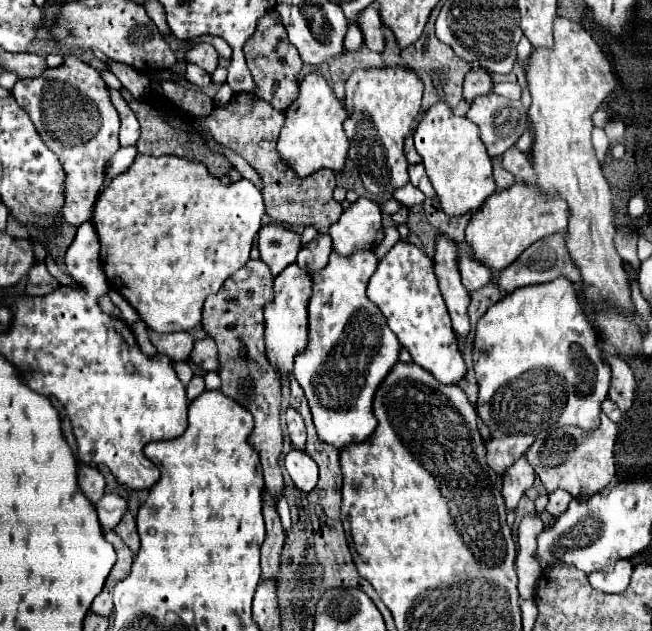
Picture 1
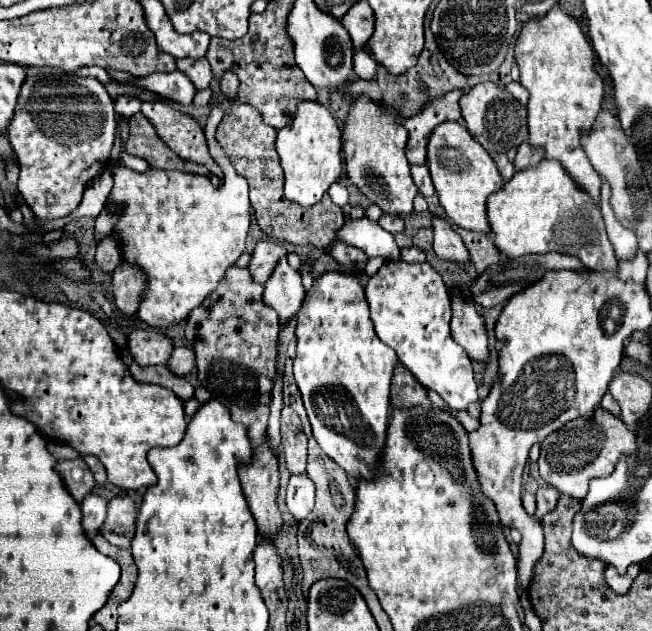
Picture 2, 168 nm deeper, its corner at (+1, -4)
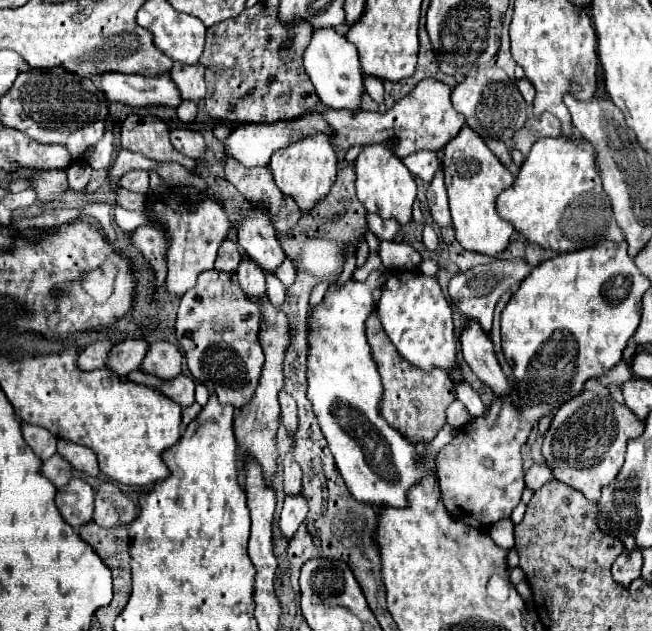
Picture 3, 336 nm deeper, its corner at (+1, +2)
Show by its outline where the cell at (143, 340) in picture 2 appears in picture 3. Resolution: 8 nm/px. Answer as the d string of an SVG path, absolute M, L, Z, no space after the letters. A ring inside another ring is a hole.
M125 339L109 355L107 367L117 375L129 375L131 371L141 367L141 361L145 359L149 351L149 341L145 339Z

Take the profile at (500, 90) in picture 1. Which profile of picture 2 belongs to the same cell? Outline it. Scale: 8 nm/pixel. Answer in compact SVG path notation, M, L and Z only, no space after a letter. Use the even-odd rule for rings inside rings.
M509 83L507 85L507 91L519 101L519 103L523 103L523 105L527 105L527 99L529 99L529 93L527 93L527 89L523 87L523 85L519 85L519 83Z

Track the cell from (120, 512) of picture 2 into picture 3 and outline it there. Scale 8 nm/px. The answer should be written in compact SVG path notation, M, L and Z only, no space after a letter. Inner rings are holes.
M101 483L97 487L93 521L99 527L127 527L135 517L137 509L133 501L115 483Z

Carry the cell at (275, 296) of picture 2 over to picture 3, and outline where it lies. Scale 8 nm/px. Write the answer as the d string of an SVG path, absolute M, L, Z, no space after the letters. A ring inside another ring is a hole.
M259 209L239 227L239 245L269 273L275 273L275 269L285 261L285 253L277 241L271 221Z

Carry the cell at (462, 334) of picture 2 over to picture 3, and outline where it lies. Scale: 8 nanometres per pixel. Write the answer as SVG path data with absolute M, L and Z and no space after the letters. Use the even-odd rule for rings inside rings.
M465 321L461 333L461 351L471 371L485 385L489 385L495 395L515 395L511 383L497 363L491 337L477 325L477 321Z

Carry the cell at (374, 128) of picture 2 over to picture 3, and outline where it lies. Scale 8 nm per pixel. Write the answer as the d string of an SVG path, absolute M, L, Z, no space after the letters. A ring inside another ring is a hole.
M393 139L365 145L355 159L357 173L357 197L367 213L379 213L383 219L397 219L401 225L411 221L411 205L415 201L415 177L393 153Z

